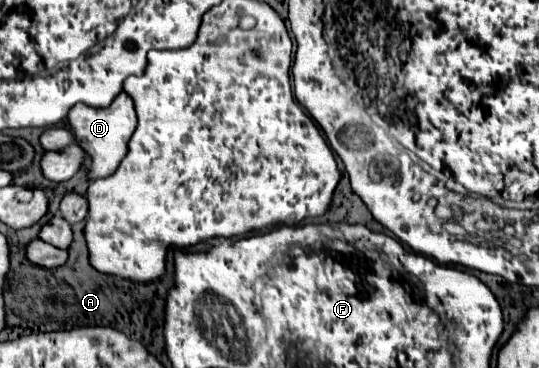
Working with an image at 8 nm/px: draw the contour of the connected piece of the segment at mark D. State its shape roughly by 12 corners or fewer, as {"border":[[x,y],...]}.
{"border":[[126,92],[106,108],[76,104],[68,122],[90,178],[110,176],[136,128]]}

